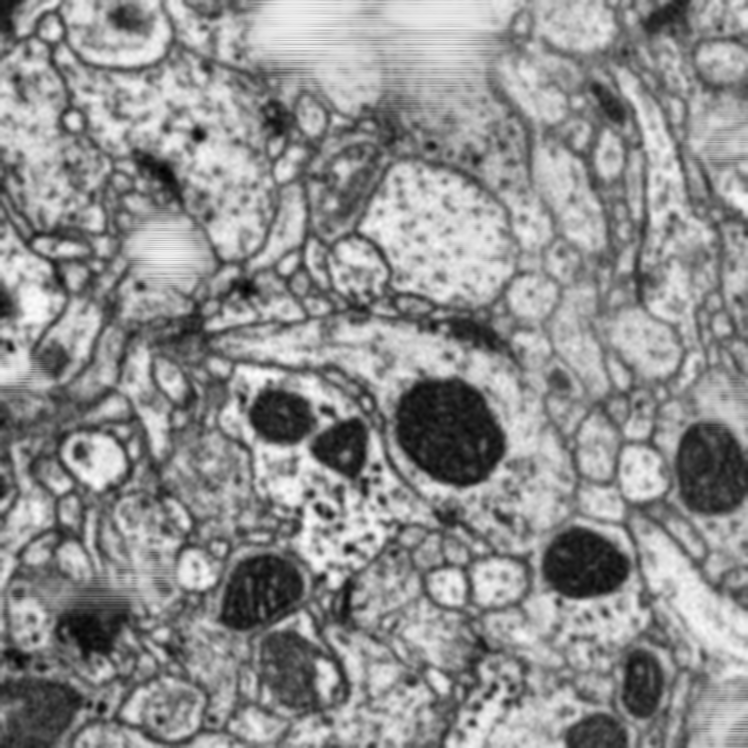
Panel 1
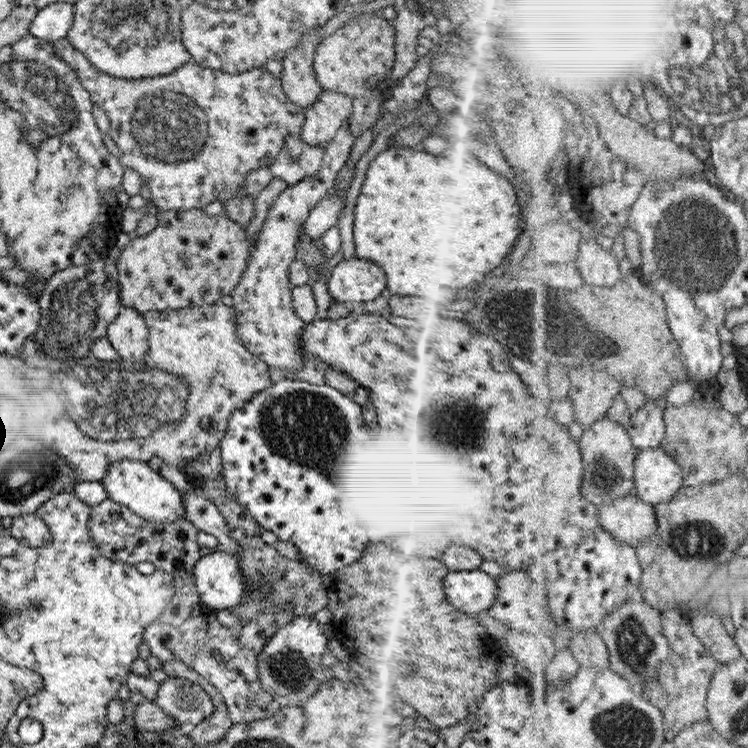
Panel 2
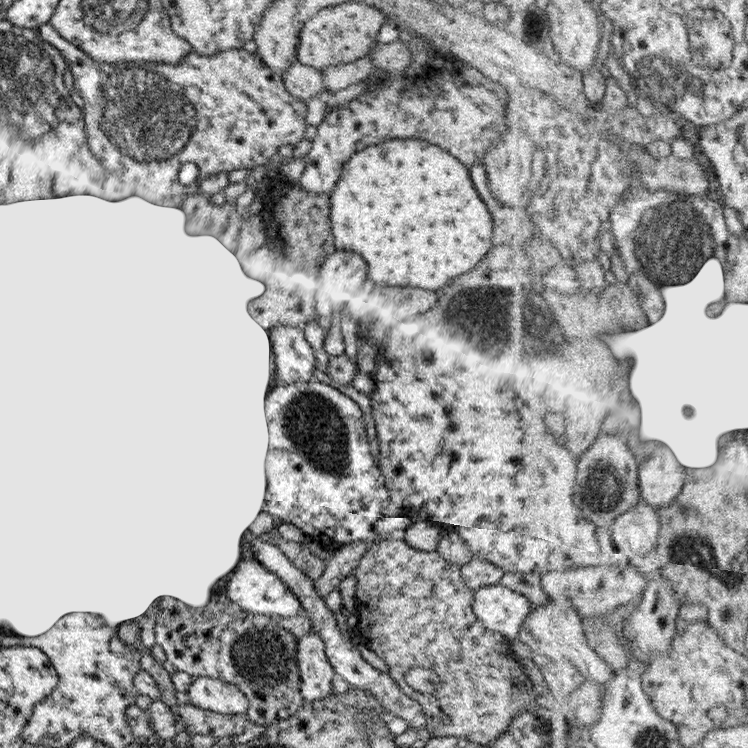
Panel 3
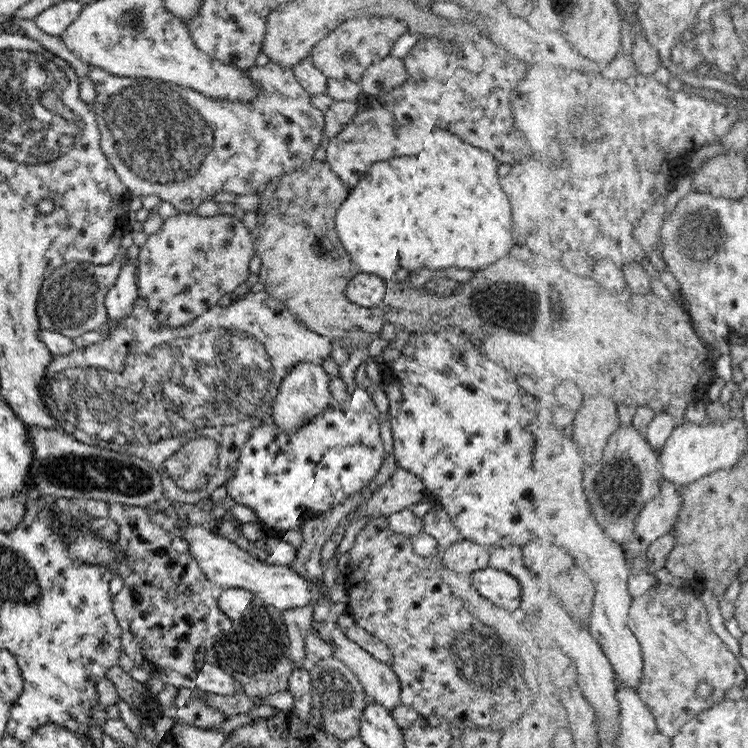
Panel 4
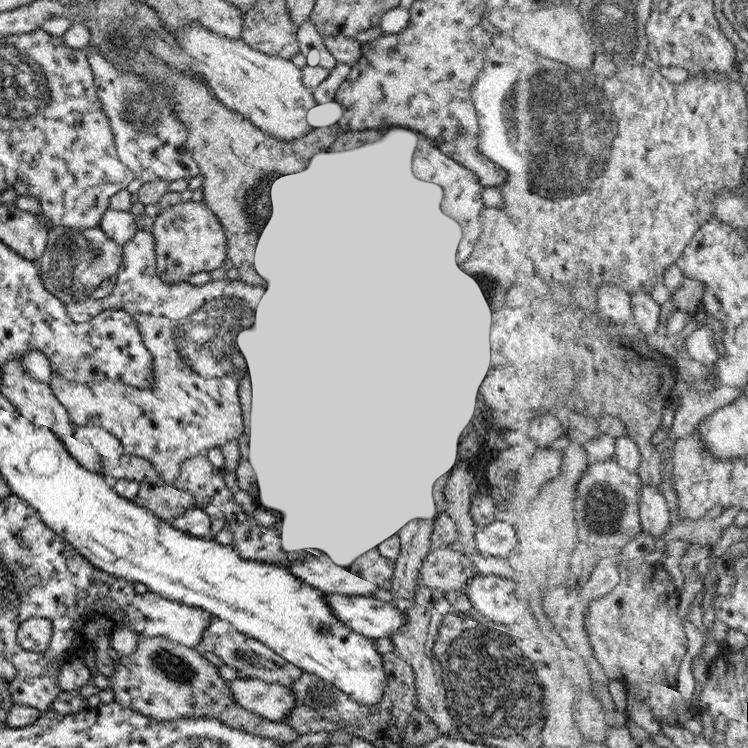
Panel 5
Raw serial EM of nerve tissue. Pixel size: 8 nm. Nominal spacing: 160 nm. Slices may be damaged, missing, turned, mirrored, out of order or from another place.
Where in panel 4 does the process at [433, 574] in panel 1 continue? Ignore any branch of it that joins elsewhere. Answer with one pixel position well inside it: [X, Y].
[500, 589]

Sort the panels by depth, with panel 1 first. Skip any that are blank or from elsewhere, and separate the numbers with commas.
1, 2, 3, 4, 5

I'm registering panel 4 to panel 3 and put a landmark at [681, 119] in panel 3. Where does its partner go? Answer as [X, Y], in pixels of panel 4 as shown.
[708, 111]

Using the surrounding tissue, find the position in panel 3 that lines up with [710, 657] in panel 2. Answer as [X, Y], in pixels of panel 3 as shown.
[730, 669]

